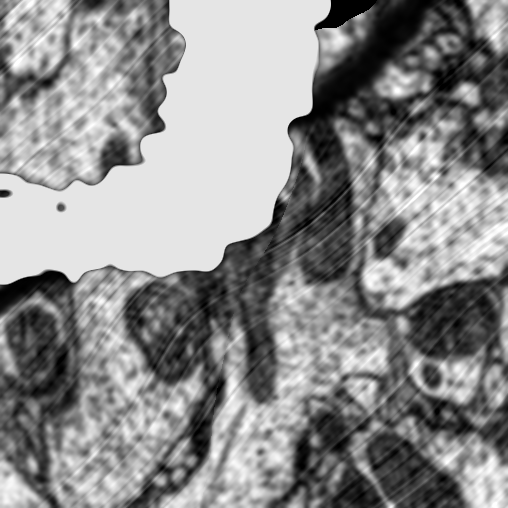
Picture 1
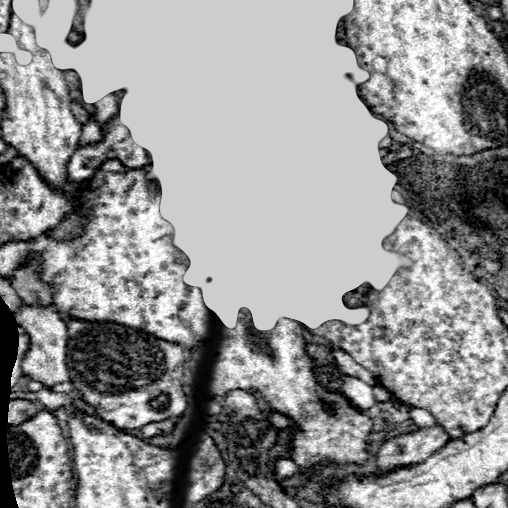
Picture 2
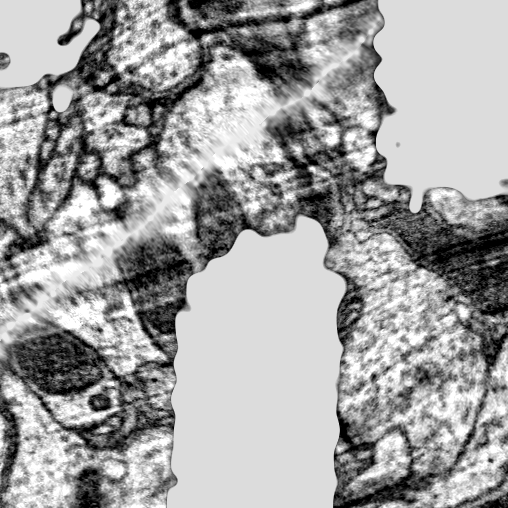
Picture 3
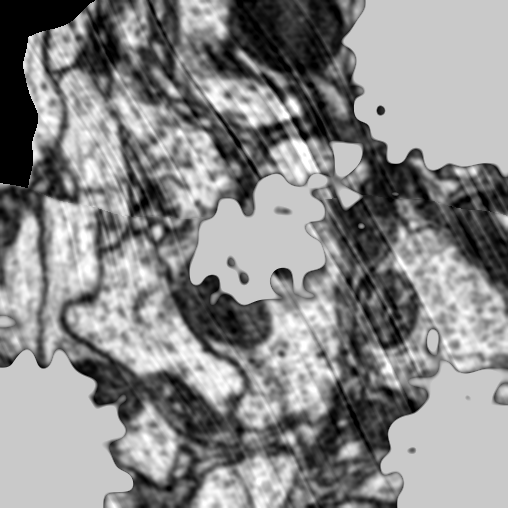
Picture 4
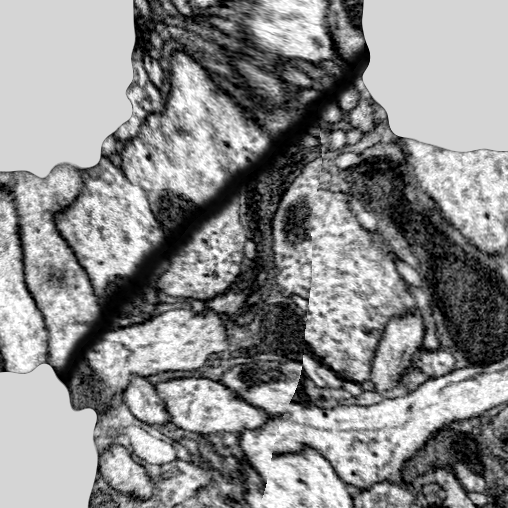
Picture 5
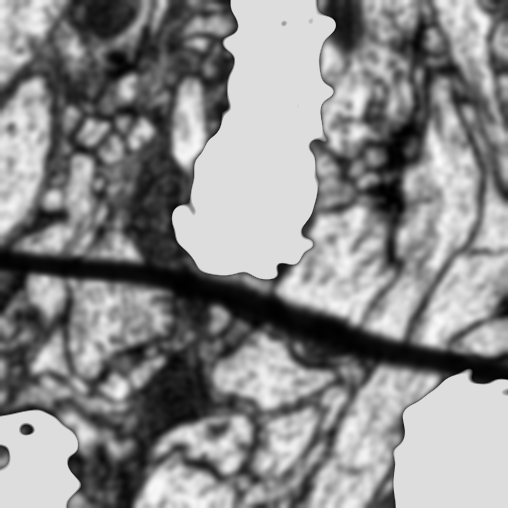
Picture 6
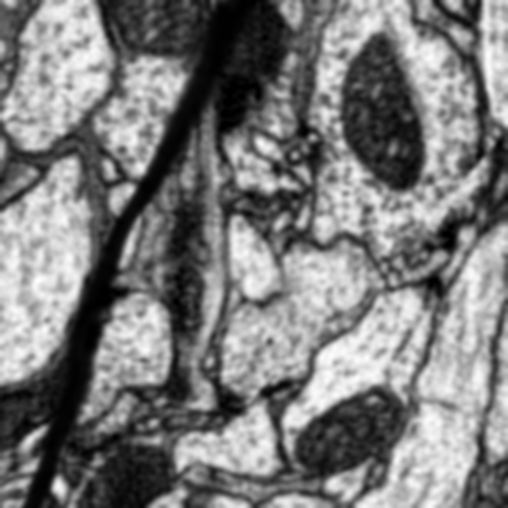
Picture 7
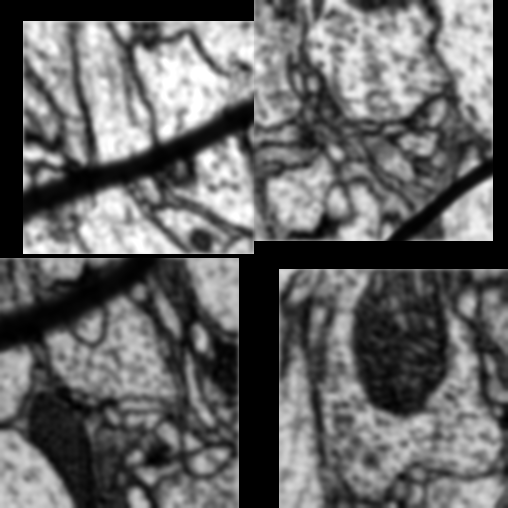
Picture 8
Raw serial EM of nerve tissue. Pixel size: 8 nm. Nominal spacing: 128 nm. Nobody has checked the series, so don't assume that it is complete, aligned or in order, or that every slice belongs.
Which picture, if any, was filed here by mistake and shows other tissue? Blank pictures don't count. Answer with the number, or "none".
none

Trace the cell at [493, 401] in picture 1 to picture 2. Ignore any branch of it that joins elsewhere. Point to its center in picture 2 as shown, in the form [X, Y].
[54, 402]

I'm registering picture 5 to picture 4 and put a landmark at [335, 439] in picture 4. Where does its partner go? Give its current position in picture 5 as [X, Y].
[241, 327]

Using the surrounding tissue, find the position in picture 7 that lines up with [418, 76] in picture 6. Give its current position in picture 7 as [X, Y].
[489, 163]

